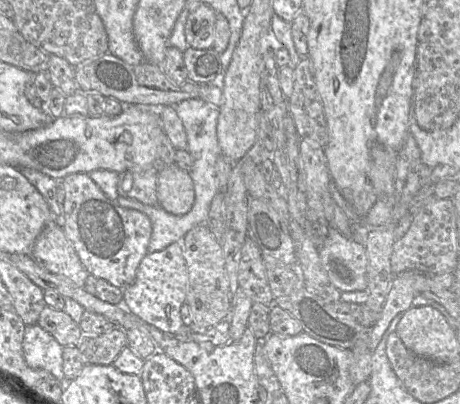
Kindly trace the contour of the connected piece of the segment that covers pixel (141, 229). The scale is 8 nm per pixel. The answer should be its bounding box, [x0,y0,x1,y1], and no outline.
[62,173,152,290]

